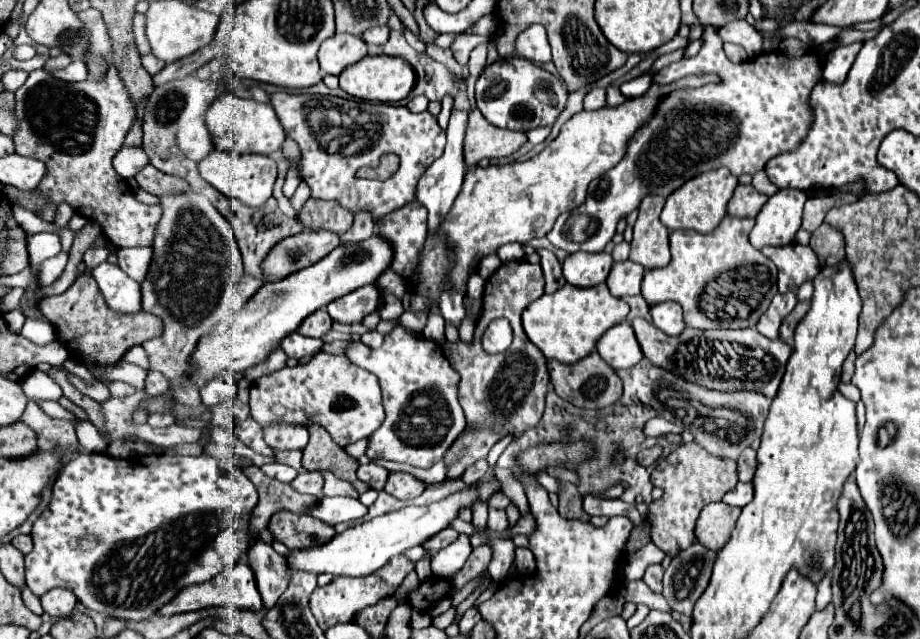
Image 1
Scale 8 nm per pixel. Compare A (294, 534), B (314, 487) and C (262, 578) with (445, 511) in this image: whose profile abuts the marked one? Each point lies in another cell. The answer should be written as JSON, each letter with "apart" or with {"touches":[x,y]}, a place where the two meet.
{"A":{"touches":[313,546]},"B":"apart","C":{"touches":[287,563]}}

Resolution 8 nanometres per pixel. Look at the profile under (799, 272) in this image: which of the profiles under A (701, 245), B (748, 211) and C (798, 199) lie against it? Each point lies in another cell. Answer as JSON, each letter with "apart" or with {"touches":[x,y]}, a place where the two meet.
{"A":{"touches":[775,266]},"B":"apart","C":{"touches":[777,245]}}

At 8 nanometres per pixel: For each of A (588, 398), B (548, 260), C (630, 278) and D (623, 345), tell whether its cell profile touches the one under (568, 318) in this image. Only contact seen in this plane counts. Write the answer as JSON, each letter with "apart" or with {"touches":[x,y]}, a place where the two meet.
{"A":{"touches":[572,362]},"B":{"touches":[556,290]},"C":{"touches":[611,292]},"D":{"touches":[607,330]}}

